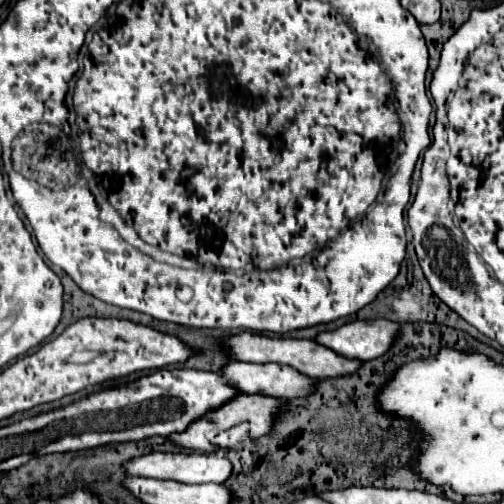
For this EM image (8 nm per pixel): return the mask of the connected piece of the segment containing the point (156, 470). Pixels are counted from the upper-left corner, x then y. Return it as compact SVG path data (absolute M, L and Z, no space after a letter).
M192 450L190 454L160 454L152 452L146 456L138 456L128 462L128 472L132 476L144 476L144 478L158 478L158 480L176 480L184 484L204 484L204 482L216 482L224 484L232 476L232 464L224 456L206 454L200 450Z

